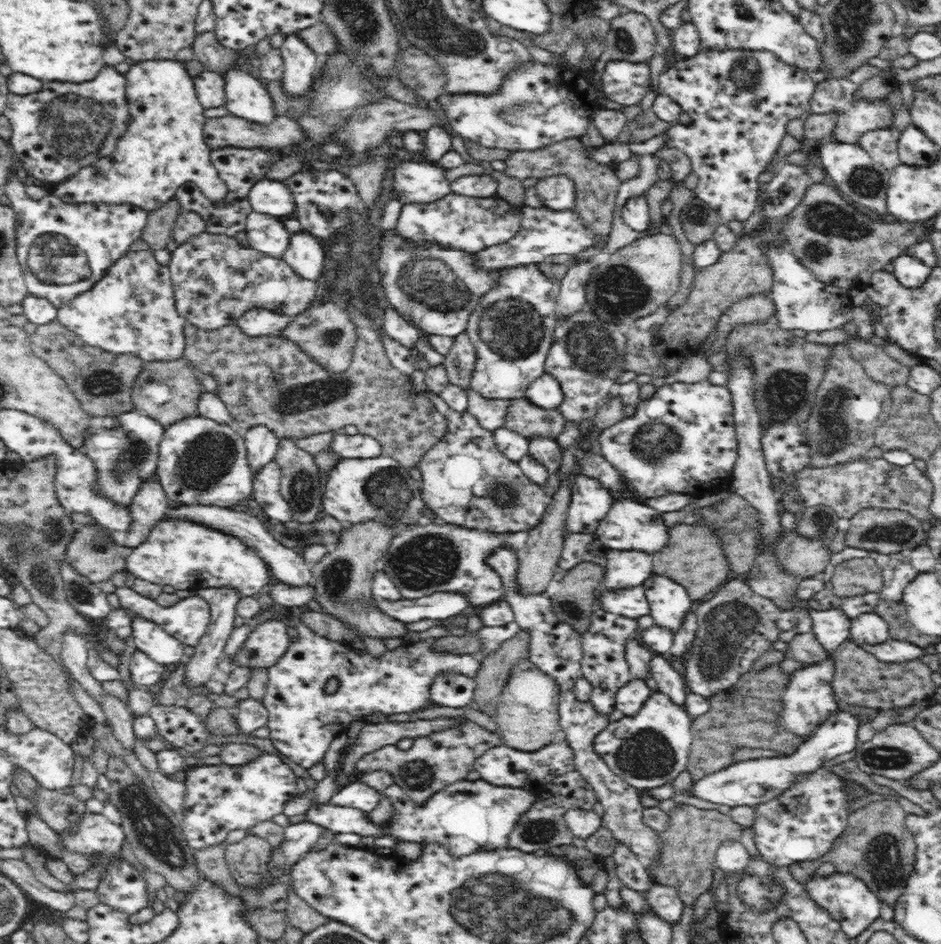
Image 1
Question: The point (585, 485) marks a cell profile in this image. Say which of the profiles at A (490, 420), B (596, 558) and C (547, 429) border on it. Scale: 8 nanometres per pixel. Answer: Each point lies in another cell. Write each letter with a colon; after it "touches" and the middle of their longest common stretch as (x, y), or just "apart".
A: apart
B: touches (581, 532)
C: apart

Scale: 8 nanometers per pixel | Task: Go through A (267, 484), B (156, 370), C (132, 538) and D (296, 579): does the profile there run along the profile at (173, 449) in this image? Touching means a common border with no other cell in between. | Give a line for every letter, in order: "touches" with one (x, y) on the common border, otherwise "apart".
A: touches (252, 488)
B: touches (181, 419)
C: touches (163, 490)
D: touches (213, 504)

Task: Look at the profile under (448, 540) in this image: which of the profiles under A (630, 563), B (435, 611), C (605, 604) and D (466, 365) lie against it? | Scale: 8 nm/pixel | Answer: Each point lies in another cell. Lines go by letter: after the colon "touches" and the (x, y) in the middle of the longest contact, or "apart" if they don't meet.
A: apart
B: touches (439, 591)
C: apart
D: apart

